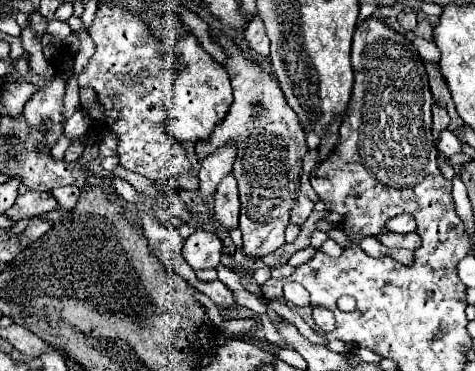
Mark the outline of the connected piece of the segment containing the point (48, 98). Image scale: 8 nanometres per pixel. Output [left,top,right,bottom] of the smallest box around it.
[23,76,65,146]

